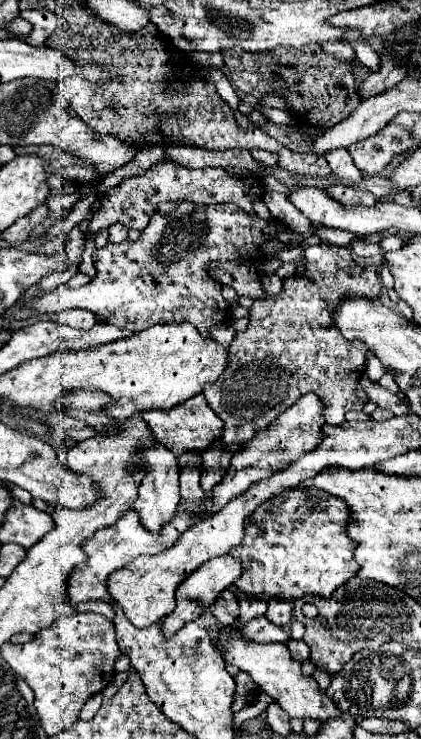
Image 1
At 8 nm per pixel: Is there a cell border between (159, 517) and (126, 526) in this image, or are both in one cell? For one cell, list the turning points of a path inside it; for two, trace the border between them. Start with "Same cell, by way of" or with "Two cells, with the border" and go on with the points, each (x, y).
Two cells, with the border (133, 509), (138, 512), (139, 521), (142, 523), (143, 529), (149, 530), (152, 534), (161, 534), (161, 531), (177, 517), (178, 506), (181, 503)

